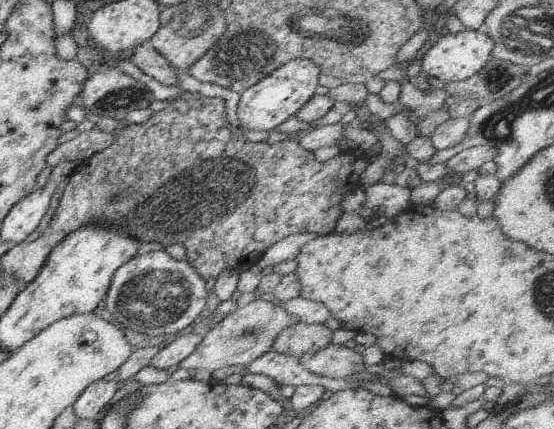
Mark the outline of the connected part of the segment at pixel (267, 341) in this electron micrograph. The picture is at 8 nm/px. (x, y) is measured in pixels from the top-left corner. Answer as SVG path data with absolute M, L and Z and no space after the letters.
M266 297L254 299L239 308L227 314L217 323L217 325L203 336L202 342L198 344L196 350L184 358L179 364L182 370L201 370L203 376L208 375L214 370L224 368L225 366L248 366L256 358L266 354L274 346L274 340L282 330L286 330L292 324L298 324L300 319L290 314L282 304Z

